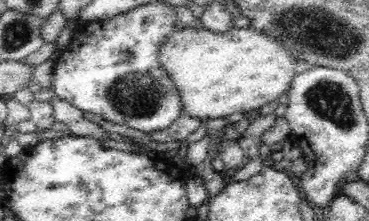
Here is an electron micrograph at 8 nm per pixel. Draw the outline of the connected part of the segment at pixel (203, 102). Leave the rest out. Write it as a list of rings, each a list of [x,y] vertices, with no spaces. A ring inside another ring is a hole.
[[[175,26],[160,40],[156,55],[161,70],[167,73],[178,92],[181,115],[199,121],[227,118],[233,112],[245,114],[278,99],[287,93],[291,79],[297,75],[295,64],[299,64],[276,40],[250,27],[230,27],[225,32],[212,32],[201,26]]]

